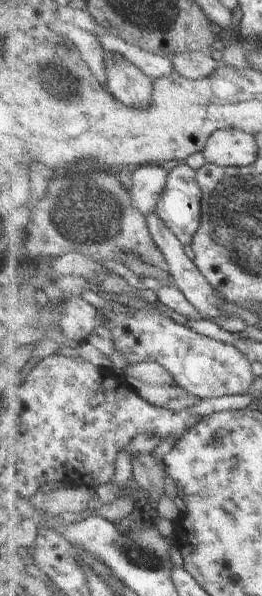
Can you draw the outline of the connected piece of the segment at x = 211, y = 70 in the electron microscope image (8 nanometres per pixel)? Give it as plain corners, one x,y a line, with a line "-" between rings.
192,52
176,55
171,59
174,69
186,79
204,79
213,75
222,65
221,61
212,59
209,53

